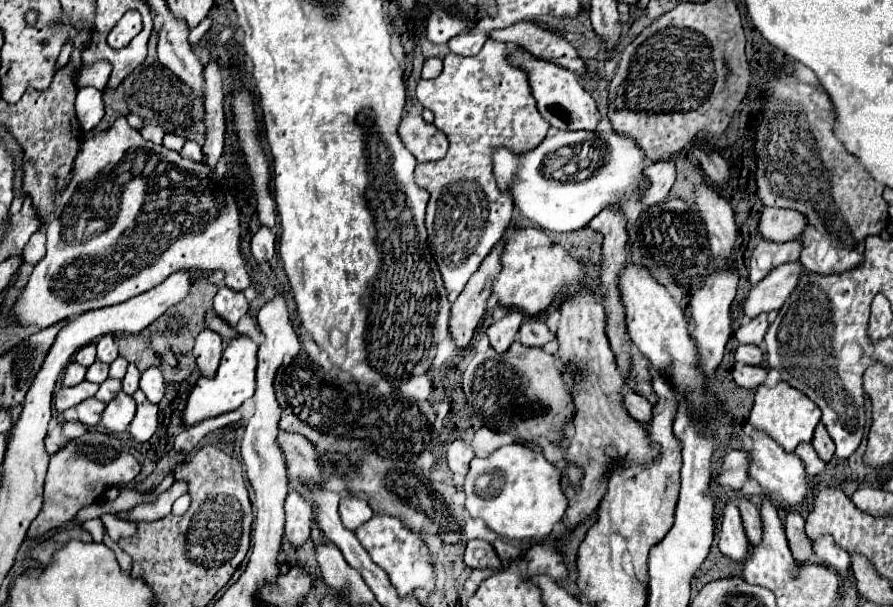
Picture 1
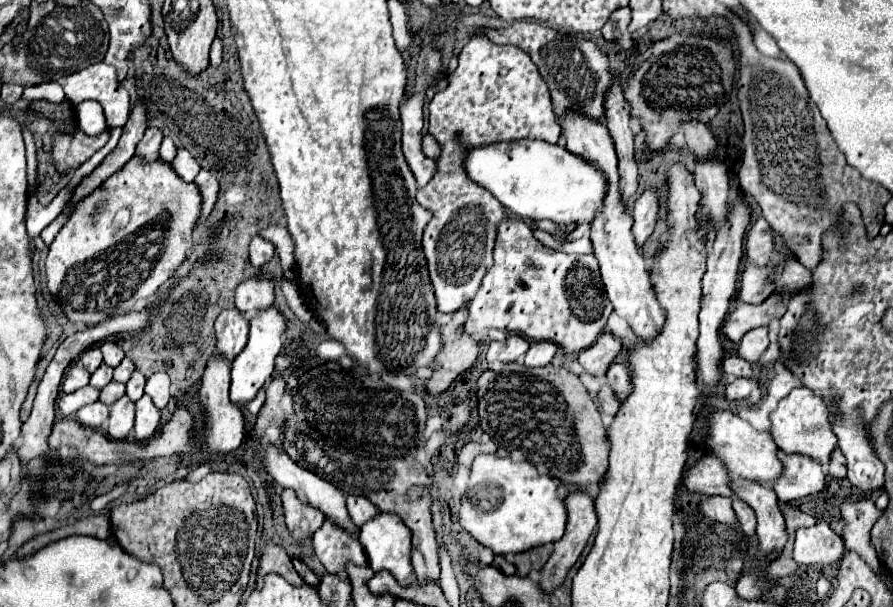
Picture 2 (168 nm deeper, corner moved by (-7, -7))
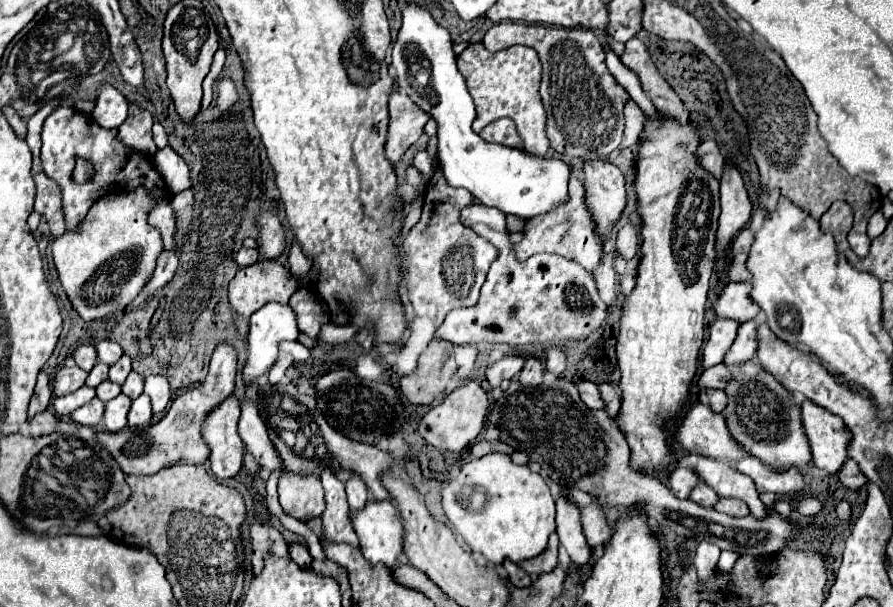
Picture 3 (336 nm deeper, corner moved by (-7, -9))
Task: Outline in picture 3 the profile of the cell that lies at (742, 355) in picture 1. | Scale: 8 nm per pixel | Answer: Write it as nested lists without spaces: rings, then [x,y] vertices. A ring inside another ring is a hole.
[[[717,364],[717,366],[711,366],[709,370],[703,370],[703,372],[701,372],[701,376],[699,376],[699,380],[697,380],[697,386],[723,390],[723,386],[727,386],[727,378],[731,378],[729,368]]]

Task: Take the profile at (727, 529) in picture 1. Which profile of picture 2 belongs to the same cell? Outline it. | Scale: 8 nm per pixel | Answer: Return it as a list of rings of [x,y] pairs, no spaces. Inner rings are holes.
[[[713,496],[711,500],[701,502],[699,506],[701,506],[703,514],[709,516],[711,520],[715,520],[715,522],[721,522],[721,524],[725,524],[725,526],[737,524],[737,516],[735,516],[735,512],[733,512],[731,498],[725,498],[725,496]]]

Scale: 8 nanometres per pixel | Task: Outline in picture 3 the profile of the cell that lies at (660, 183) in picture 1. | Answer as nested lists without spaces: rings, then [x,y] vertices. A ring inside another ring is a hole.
[[[625,224],[617,234],[617,254],[619,254],[619,258],[631,260],[637,254],[637,246],[639,246],[639,232],[631,224]]]

